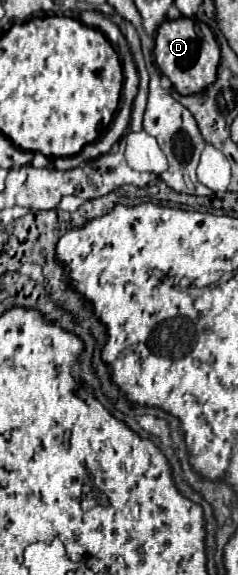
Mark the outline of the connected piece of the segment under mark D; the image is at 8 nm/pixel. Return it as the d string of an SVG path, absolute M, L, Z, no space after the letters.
M180 18L180 20L164 20L156 32L156 66L160 72L172 82L174 90L182 96L198 94L210 88L216 80L218 64L220 64L220 48L214 40L212 30L198 20Z

